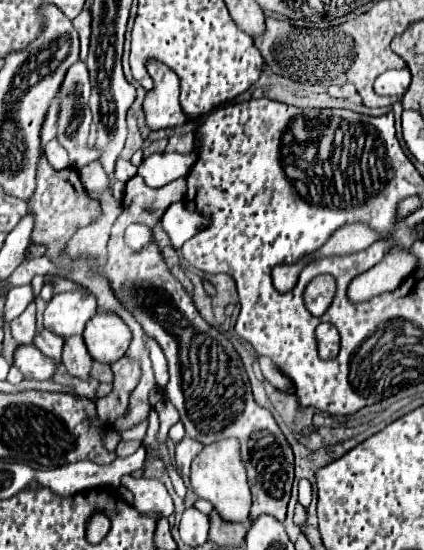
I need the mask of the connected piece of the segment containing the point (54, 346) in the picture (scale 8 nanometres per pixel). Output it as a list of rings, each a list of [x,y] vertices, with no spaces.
[[[48,329],[40,331],[36,337],[34,337],[34,345],[48,357],[52,357],[54,361],[60,361],[60,355],[62,355],[62,345],[64,345],[64,339],[60,335],[54,335],[50,333]]]

